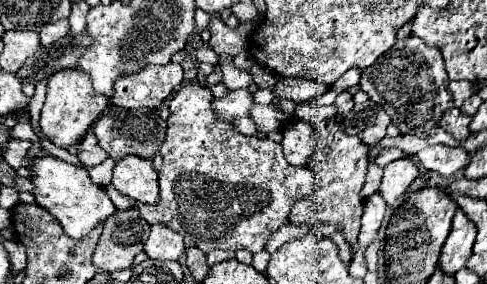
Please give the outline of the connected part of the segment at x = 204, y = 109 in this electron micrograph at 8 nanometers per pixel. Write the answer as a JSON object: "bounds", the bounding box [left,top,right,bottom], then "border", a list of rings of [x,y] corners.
{"bounds":[135,84,313,252],"border":[[[185,84],[171,100],[169,108],[171,108],[171,116],[167,120],[167,136],[165,136],[165,142],[161,144],[161,156],[163,156],[163,166],[159,170],[159,202],[153,204],[153,206],[145,206],[145,204],[139,204],[136,202],[135,208],[139,210],[139,214],[149,222],[149,224],[163,224],[167,228],[171,228],[173,232],[181,234],[185,238],[185,244],[187,246],[197,246],[201,252],[211,252],[211,250],[249,250],[249,252],[259,252],[265,248],[269,236],[287,222],[287,216],[289,216],[289,210],[293,206],[295,200],[299,198],[305,198],[313,192],[313,172],[303,166],[303,168],[295,168],[291,164],[287,164],[287,160],[283,158],[283,152],[281,152],[281,144],[273,142],[273,140],[261,140],[257,136],[243,136],[237,128],[231,128],[231,124],[227,122],[221,122],[221,120],[215,120],[215,114],[211,112],[211,90],[207,86],[201,86],[201,84]]]}

